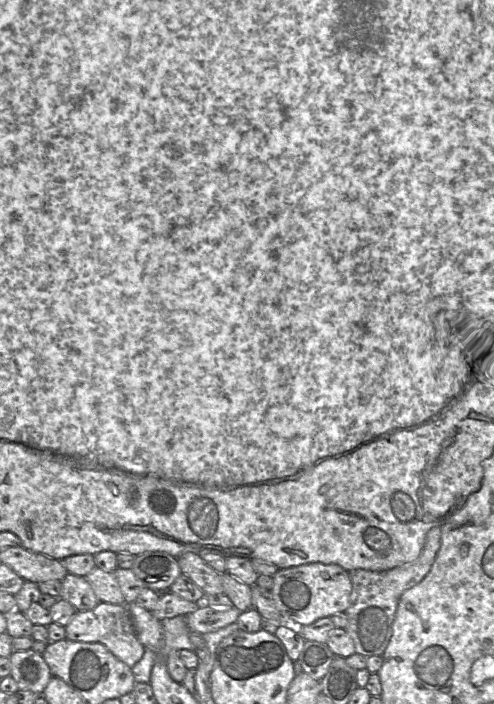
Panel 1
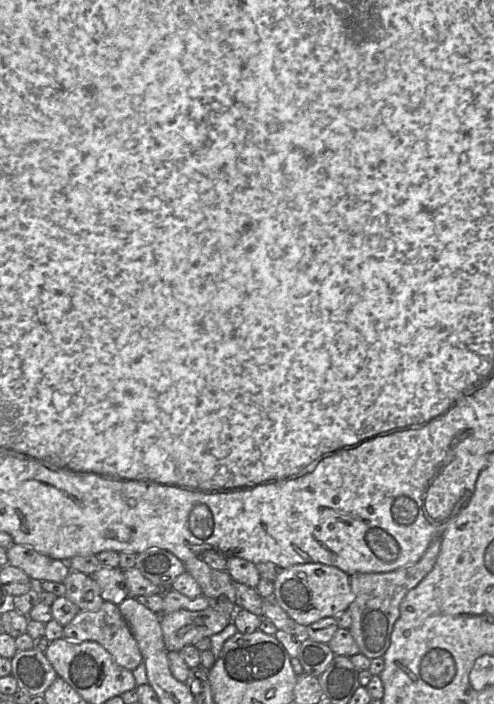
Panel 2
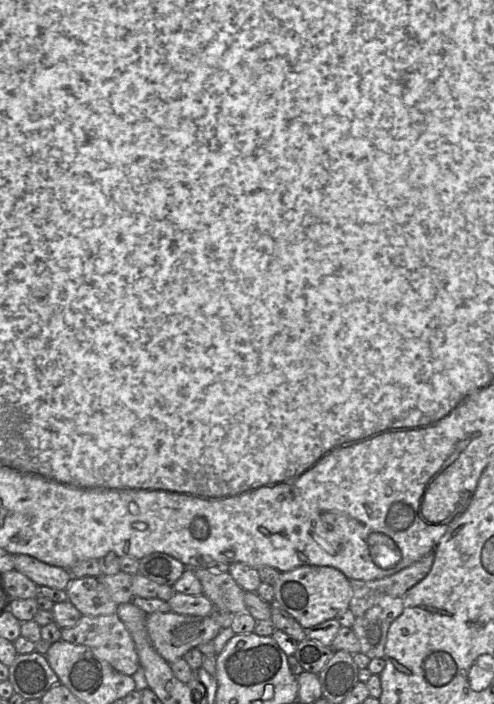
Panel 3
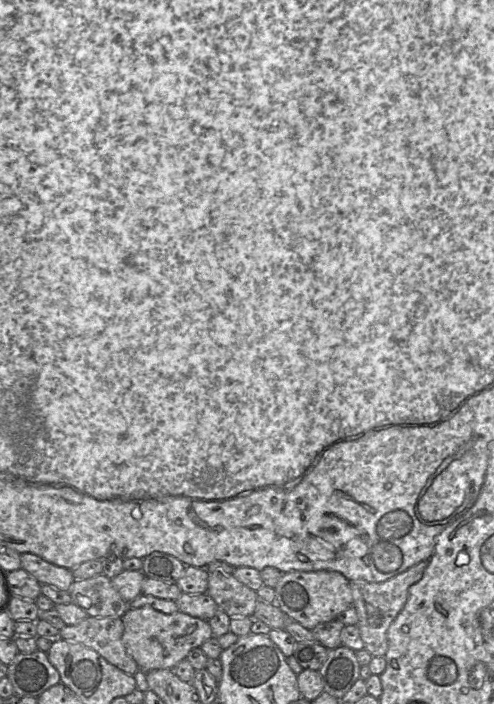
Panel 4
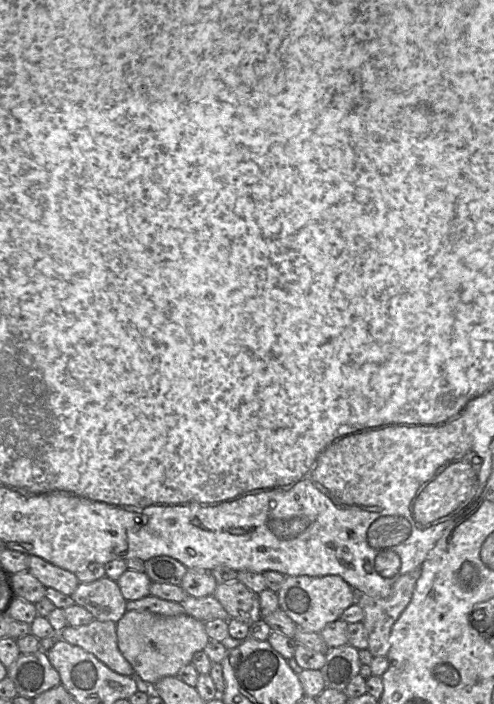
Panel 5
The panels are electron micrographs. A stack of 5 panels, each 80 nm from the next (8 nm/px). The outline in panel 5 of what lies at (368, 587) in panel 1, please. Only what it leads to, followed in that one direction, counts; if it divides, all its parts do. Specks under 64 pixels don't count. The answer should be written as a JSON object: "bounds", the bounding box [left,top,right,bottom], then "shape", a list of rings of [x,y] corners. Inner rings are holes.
{"bounds":[354,568,420,656],"shape":[[[420,568],[397,579],[386,598],[372,597],[360,590],[354,590],[354,603],[363,610],[363,625],[367,631],[367,650],[376,656],[386,656],[390,648],[390,632],[393,624],[409,604]]]}

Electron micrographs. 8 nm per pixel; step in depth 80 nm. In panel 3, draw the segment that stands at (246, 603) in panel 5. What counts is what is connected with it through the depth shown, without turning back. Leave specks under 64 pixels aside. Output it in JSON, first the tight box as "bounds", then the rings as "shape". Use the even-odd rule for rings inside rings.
{"bounds":[193,567,246,613],"shape":[[[205,567],[193,568],[202,585],[202,594],[213,605],[232,613],[246,612],[244,590],[229,572],[212,572]]]}

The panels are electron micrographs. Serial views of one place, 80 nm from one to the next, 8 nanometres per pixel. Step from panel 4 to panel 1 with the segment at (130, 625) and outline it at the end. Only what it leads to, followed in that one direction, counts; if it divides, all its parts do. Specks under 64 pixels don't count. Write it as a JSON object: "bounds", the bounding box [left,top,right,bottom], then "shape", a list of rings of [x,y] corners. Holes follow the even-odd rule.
{"bounds":[187,603,241,633],"shape":[[[202,603],[196,611],[187,615],[187,625],[194,633],[215,632],[236,622],[241,612],[234,606],[209,606]]]}

